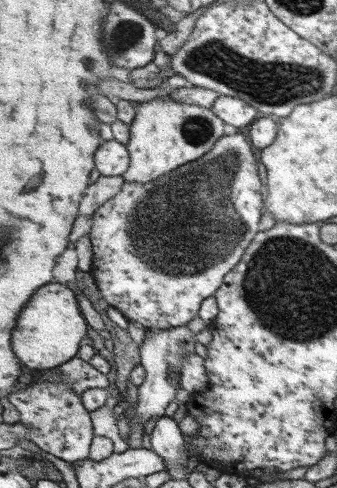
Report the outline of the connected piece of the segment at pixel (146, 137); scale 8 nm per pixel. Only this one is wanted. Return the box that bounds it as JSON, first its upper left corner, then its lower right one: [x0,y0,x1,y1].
[124,97,226,184]

